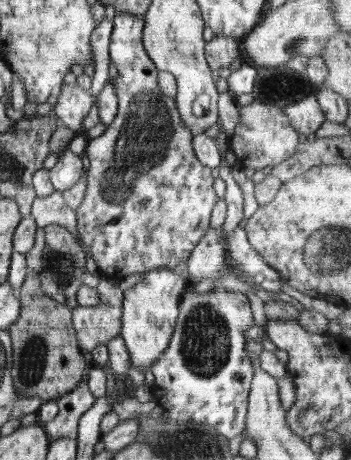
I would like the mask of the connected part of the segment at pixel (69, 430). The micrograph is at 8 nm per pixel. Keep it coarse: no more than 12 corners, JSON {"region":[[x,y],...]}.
{"region":[[88,377],[56,399],[59,412],[43,425],[51,440],[78,438],[95,398]]}

